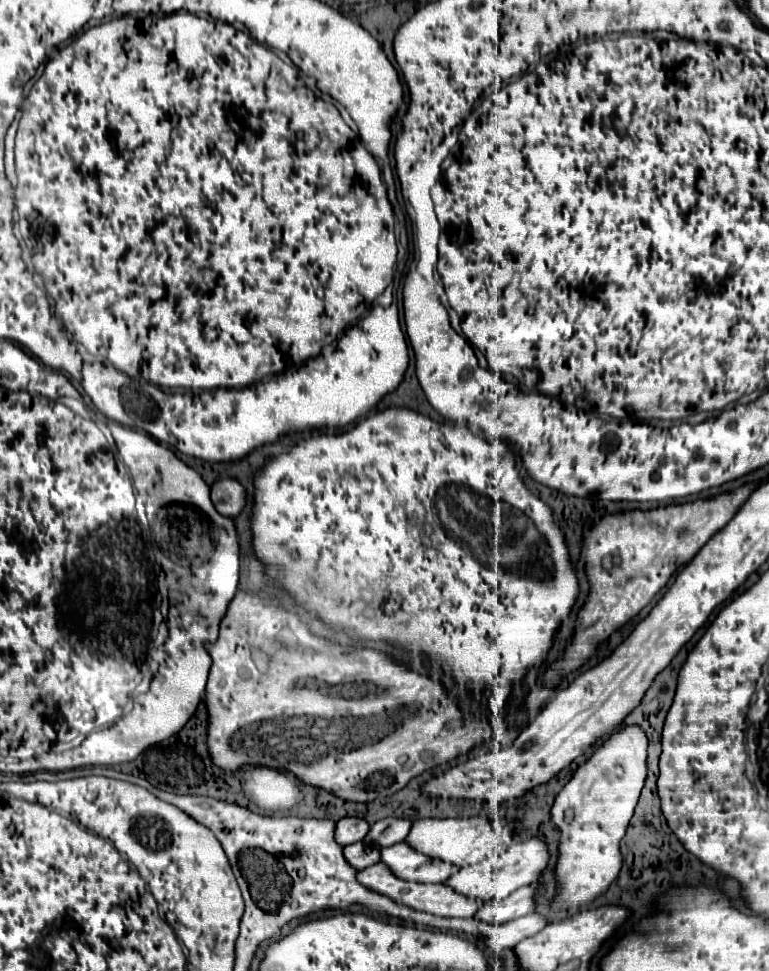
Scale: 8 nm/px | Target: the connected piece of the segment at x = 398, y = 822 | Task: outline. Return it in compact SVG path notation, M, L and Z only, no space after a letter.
M395 817L381 819L371 827L371 831L367 833L369 837L365 837L365 841L369 841L369 845L373 843L379 847L389 847L395 843L401 843L409 835L411 825L413 823L409 819L395 819Z

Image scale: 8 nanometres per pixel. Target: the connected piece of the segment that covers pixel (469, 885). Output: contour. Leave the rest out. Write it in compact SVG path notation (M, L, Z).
M529 837L527 841L515 843L505 851L489 855L485 861L481 861L477 865L463 867L453 877L449 877L445 883L449 887L453 887L455 891L467 895L467 897L475 897L475 899L483 899L483 901L505 899L515 889L535 883L541 877L541 873L545 871L547 863L549 863L549 847L547 847L547 843L541 837Z

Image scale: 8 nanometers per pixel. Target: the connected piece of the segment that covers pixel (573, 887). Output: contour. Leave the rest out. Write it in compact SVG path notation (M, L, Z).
M621 725L577 767L569 783L561 789L551 809L551 819L561 831L557 883L559 891L553 907L579 907L609 887L621 869L619 841L625 835L639 793L647 777L649 739L641 725Z

